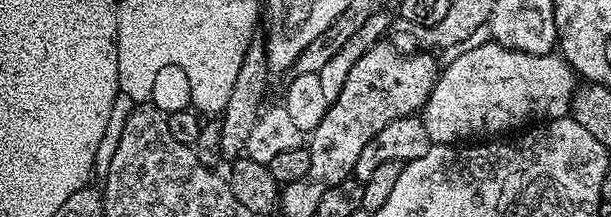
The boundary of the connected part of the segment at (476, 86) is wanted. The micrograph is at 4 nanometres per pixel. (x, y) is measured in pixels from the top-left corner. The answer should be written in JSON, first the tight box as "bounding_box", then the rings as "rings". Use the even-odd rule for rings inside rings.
{"bounding_box":[420,41,576,144],"rings":[[[493,41],[479,47],[467,46],[458,53],[447,67],[445,64],[441,68],[426,106],[420,112],[431,144],[486,141],[570,115],[576,76],[561,54],[533,55],[501,47]]]}

